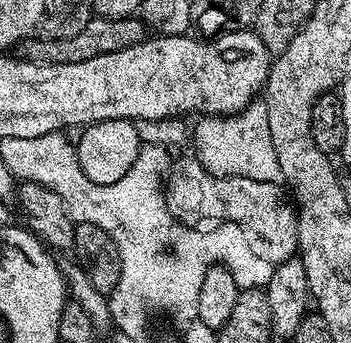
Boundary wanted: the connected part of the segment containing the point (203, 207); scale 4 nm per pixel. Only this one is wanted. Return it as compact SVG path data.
M188 154L172 161L165 179L166 204L174 217L187 225L197 226L202 218L210 222L228 221L245 226L245 236L251 247L273 265L292 259L298 251L298 222L296 209L283 198L285 195L281 184L259 182L258 179L243 178L242 176L215 176L199 163L196 155Z

